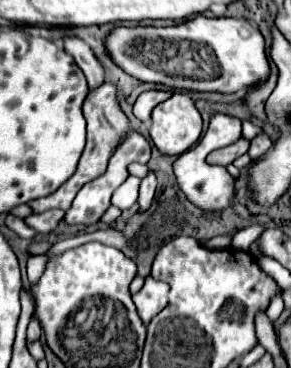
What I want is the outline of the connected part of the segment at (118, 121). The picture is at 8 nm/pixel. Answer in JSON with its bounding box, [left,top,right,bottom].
[27,82,131,214]

